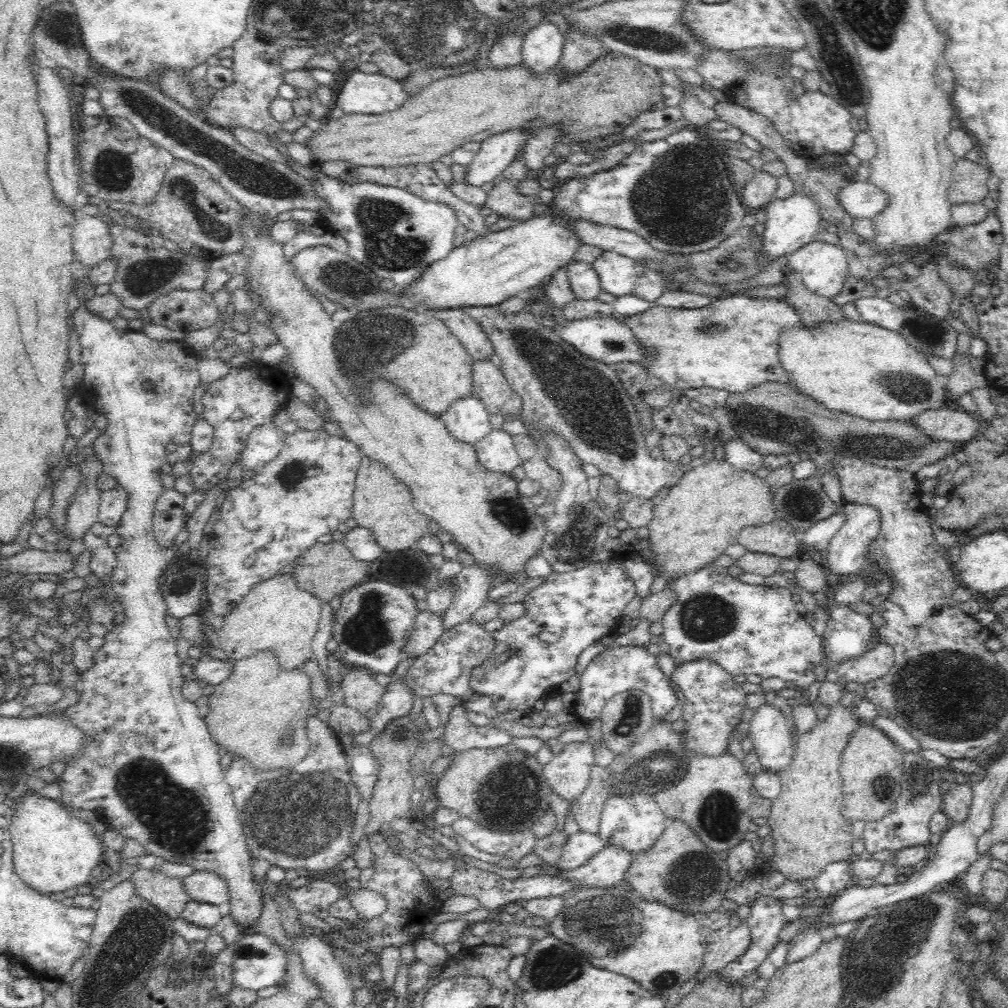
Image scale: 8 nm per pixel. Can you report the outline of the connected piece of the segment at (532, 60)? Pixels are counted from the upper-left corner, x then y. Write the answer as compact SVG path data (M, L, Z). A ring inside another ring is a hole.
M542 20L526 33L522 44L524 65L536 75L554 69L561 60L564 44L565 36L560 33L559 27Z

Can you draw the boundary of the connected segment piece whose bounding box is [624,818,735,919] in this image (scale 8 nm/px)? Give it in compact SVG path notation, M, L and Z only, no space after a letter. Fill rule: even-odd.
M677 818L668 819L666 828L648 850L633 855L630 868L625 872L624 877L644 900L656 900L676 910L691 912L698 919L700 914L721 909L720 903L724 900L724 892L735 884L730 876L727 861L720 857L718 851L708 848L690 826Z

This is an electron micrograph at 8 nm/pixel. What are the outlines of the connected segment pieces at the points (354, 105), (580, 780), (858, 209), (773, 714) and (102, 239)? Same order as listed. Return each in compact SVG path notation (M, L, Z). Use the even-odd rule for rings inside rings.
M354 69L346 78L336 106L328 119L338 120L346 114L383 114L400 109L410 100L404 84L382 74L366 74Z
M587 740L571 742L558 756L542 766L553 796L564 799L570 805L582 796L589 783L590 766L594 764L593 747Z
M848 179L838 198L852 218L872 219L883 211L889 201L889 194L869 181Z
M764 702L762 706L754 709L749 724L749 737L763 768L767 768L770 772L780 773L792 762L794 739L790 736L788 719L782 714L780 706Z
M78 210L72 238L75 260L84 266L95 267L111 256L113 238L108 223L102 220L100 214L88 215Z

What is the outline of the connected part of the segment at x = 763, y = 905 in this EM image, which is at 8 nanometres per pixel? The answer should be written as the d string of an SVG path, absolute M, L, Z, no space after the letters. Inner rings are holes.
M760 896L750 906L750 914L743 921L751 930L751 943L740 958L729 962L719 976L730 982L741 981L757 969L768 953L780 942L780 933L787 919L782 913L784 900L773 896Z

